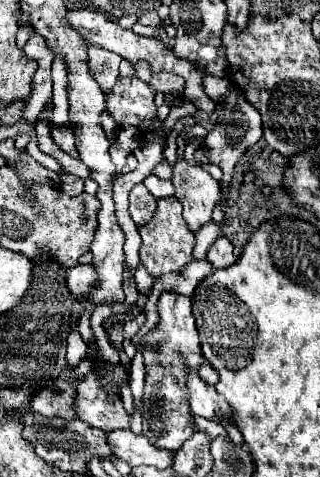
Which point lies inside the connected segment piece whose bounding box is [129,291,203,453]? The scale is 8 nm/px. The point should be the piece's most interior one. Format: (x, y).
(171, 350)

